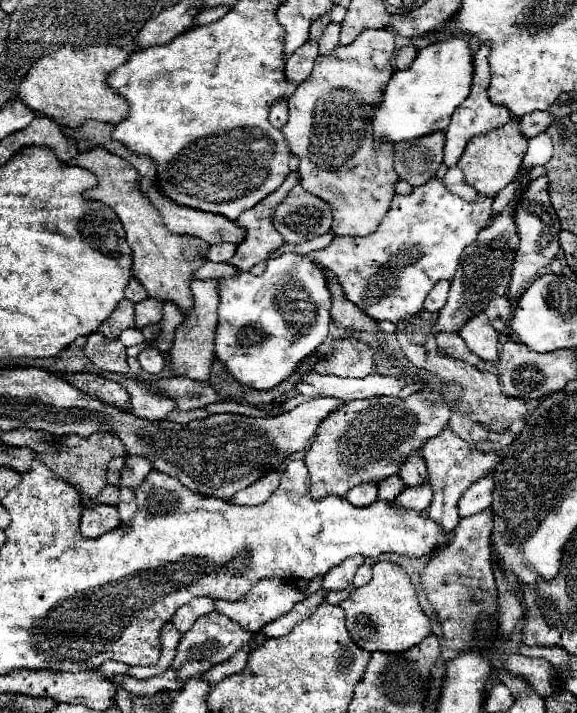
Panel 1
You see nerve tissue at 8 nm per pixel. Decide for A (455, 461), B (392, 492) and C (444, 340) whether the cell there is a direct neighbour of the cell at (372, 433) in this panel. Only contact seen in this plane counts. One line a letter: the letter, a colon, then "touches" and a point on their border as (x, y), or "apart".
A: touches (431, 437)
B: touches (387, 477)
C: apart

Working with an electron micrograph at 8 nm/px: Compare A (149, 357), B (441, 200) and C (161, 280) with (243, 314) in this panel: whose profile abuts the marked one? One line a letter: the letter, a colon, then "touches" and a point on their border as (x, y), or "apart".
A: apart
B: touches (316, 262)
C: apart

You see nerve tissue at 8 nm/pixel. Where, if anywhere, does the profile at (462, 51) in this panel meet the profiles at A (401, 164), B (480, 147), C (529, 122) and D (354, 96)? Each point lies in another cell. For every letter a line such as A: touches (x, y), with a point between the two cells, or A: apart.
A: touches (419, 136)
B: apart
C: apart
D: touches (373, 114)

